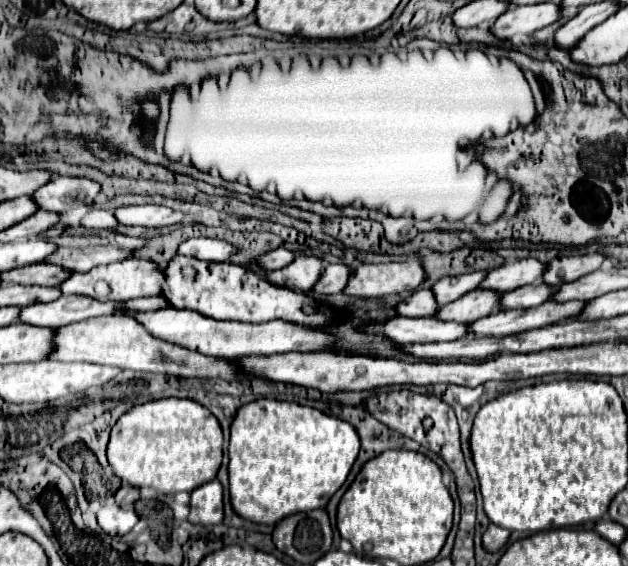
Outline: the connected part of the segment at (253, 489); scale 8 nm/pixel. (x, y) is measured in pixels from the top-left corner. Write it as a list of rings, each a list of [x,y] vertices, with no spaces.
[[[259,398],[244,405],[234,421],[228,445],[230,465],[230,495],[234,511],[254,523],[278,523],[296,511],[324,509],[330,497],[344,485],[360,451],[360,437],[356,429],[344,419],[326,415],[314,407],[298,403]]]

